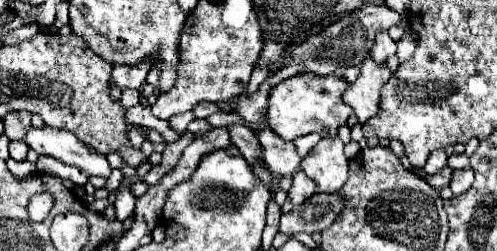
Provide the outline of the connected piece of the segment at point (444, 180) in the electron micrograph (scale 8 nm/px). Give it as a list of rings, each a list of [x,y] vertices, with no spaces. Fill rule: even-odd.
[[[410,168],[414,174],[418,174],[420,178],[424,178],[432,188],[436,188],[436,190],[440,190],[442,186],[448,186],[448,182],[450,182],[450,174],[452,174],[452,170],[450,168],[442,168],[440,172],[436,172],[436,174],[426,174],[422,168]]]

